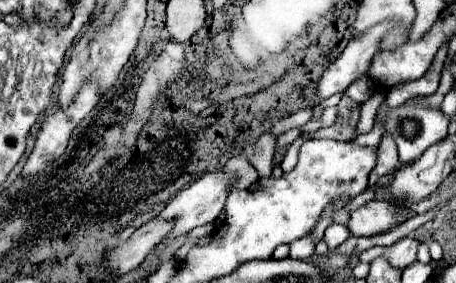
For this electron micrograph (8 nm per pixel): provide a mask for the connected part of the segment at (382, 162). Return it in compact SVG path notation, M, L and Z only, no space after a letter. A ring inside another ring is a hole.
M383 134L383 140L379 144L379 154L377 154L377 166L369 176L369 186L375 186L379 182L379 178L391 174L397 166L399 166L399 156L397 156L397 146L395 140L389 134Z

